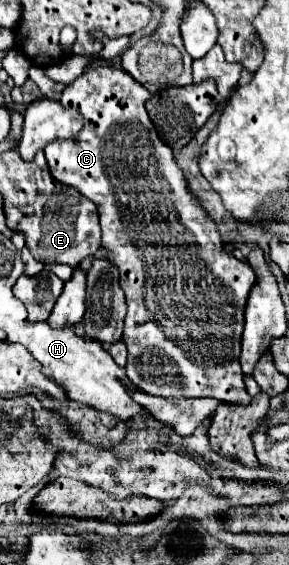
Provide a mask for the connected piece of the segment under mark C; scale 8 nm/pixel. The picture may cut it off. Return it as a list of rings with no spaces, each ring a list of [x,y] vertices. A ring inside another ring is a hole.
[[[98,65],[98,67],[90,67],[86,69],[74,83],[70,83],[62,97],[60,103],[66,109],[76,109],[82,117],[84,117],[84,127],[82,131],[68,141],[54,141],[46,147],[46,159],[48,159],[48,167],[50,173],[54,175],[54,179],[58,179],[60,183],[72,185],[76,187],[84,197],[88,197],[90,201],[96,203],[98,207],[98,215],[100,215],[100,225],[102,225],[102,247],[106,247],[110,251],[108,259],[110,263],[114,263],[120,269],[120,287],[126,293],[126,303],[128,303],[128,313],[126,313],[126,325],[124,325],[124,341],[128,347],[128,365],[126,365],[126,375],[128,379],[142,391],[146,393],[154,393],[154,395],[162,395],[162,397],[214,397],[218,401],[228,401],[228,403],[238,403],[238,405],[248,405],[250,403],[250,395],[244,387],[242,381],[242,369],[240,369],[240,337],[242,337],[242,327],[244,327],[244,307],[246,307],[246,297],[250,287],[254,285],[256,277],[254,271],[244,263],[234,259],[234,255],[230,253],[222,253],[222,239],[218,235],[218,229],[212,221],[212,217],[206,213],[206,209],[198,203],[196,197],[190,195],[184,175],[180,171],[180,167],[174,161],[172,149],[168,145],[164,145],[144,109],[144,103],[150,99],[150,91],[144,89],[138,81],[132,81],[132,77],[128,77],[128,73],[124,73],[124,69],[120,67],[112,67],[112,65]],[[146,243],[156,243],[156,245],[196,245],[196,249],[140,249]]]

